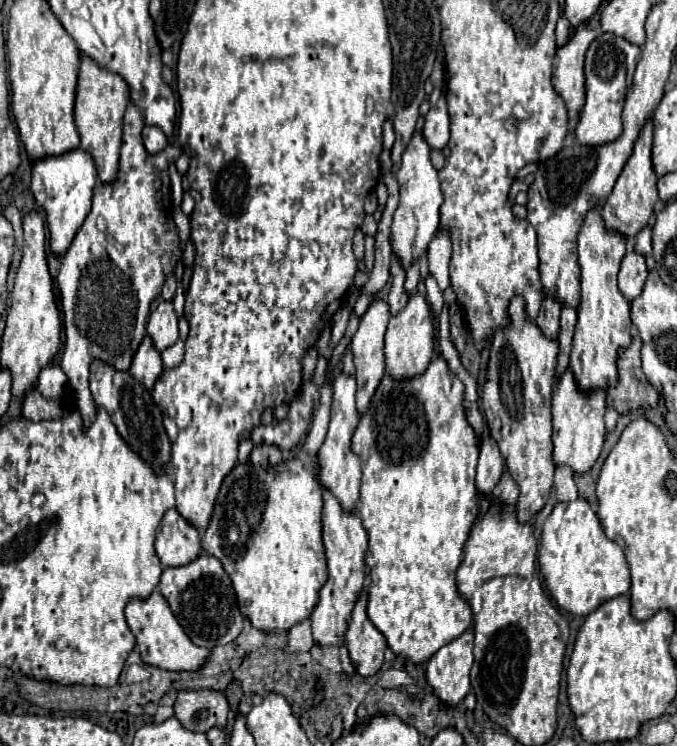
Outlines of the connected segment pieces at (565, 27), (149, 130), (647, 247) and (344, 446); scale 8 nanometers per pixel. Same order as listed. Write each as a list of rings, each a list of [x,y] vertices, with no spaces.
[[[561,14],[561,20],[557,22],[557,32],[555,32],[557,48],[563,48],[567,44],[567,38],[569,38],[569,22],[565,22],[565,18]]]
[[[145,126],[145,130],[143,130],[143,144],[145,144],[149,154],[159,154],[159,152],[163,152],[167,148],[167,138],[165,138],[165,134],[159,128]]]
[[[645,226],[637,236],[635,236],[635,250],[639,252],[639,254],[651,254],[651,250],[653,250],[653,244],[651,244],[651,228],[649,226]]]
[[[339,374],[333,382],[333,406],[331,406],[331,422],[329,422],[329,432],[323,442],[323,446],[317,452],[317,464],[319,464],[319,482],[329,488],[341,506],[345,510],[353,510],[357,506],[359,498],[359,480],[361,480],[361,458],[351,450],[351,436],[353,430],[357,428],[359,422],[359,412],[357,412],[357,384],[355,378],[349,374]]]

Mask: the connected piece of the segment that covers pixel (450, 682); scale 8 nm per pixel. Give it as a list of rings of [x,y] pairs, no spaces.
[[[473,628],[465,630],[457,640],[445,644],[427,662],[427,682],[435,694],[447,704],[459,704],[471,684],[469,670],[473,666]]]

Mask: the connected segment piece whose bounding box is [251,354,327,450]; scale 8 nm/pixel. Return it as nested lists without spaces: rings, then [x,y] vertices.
[[[319,354],[315,376],[311,382],[303,384],[301,390],[297,392],[297,398],[291,402],[291,408],[289,408],[289,418],[269,426],[263,426],[263,424],[257,426],[251,432],[253,444],[273,444],[273,446],[279,446],[281,450],[291,450],[299,444],[301,436],[309,428],[311,414],[317,406],[319,384],[325,380],[325,368],[327,368],[327,360],[323,354]]]

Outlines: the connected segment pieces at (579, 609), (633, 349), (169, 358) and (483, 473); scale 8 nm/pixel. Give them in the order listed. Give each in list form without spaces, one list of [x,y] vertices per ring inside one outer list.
[[[585,498],[555,504],[543,524],[539,570],[557,604],[577,616],[591,614],[603,602],[623,596],[631,588],[631,574],[621,546],[605,536],[593,506]]]
[[[635,336],[631,346],[619,348],[617,354],[619,380],[607,390],[607,406],[613,406],[619,414],[627,414],[637,406],[657,406],[659,402],[659,392],[641,370],[641,346],[641,338]]]
[[[177,340],[169,350],[163,350],[161,356],[163,356],[165,368],[173,368],[173,366],[181,364],[181,360],[183,360],[183,340]]]
[[[483,438],[481,456],[477,464],[477,478],[475,478],[477,490],[483,494],[489,494],[499,482],[503,470],[505,470],[505,460],[499,452],[497,442],[493,438]]]

